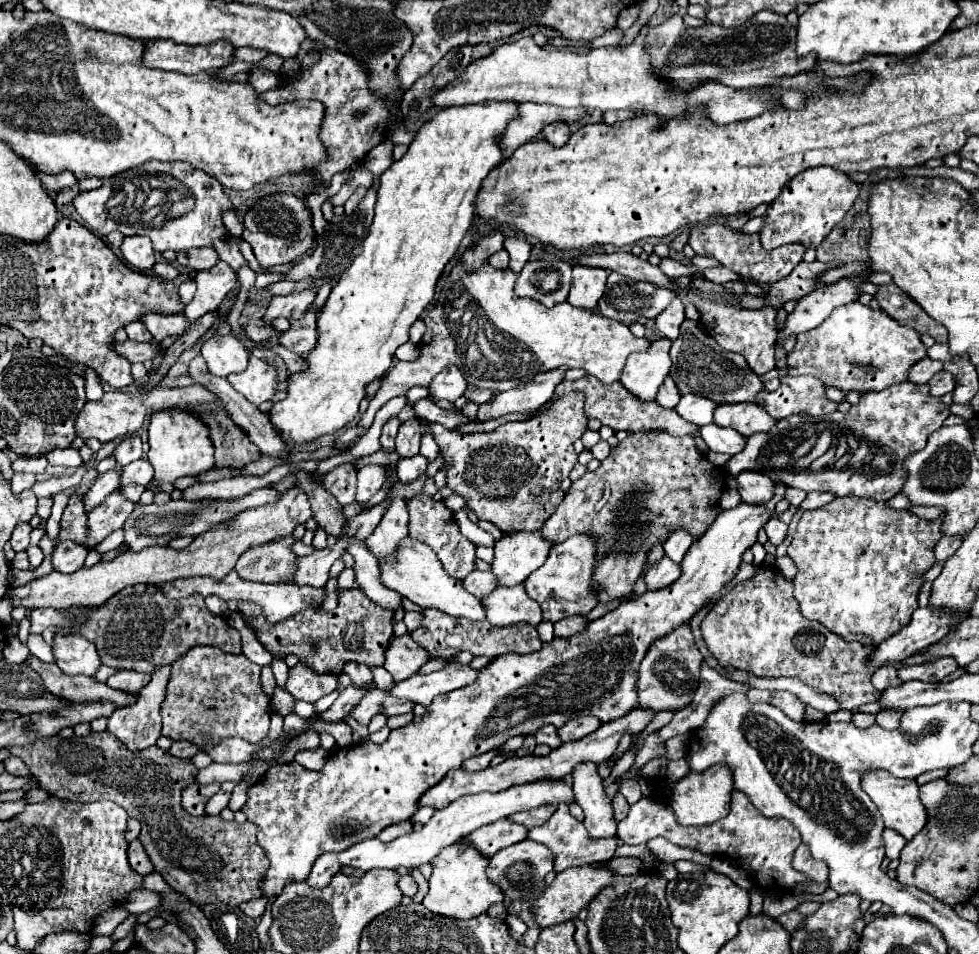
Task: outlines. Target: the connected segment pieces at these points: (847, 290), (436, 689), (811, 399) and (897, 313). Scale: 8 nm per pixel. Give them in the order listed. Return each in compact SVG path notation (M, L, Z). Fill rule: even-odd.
M866 276L864 278L842 278L834 284L822 286L820 290L814 290L808 296L800 298L796 308L788 314L788 320L784 328L780 330L780 334L788 338L790 334L808 332L820 326L820 322L824 322L824 318L828 318L828 314L834 308L844 306L858 298L856 290L862 282L868 282L868 278Z
M450 662L438 672L432 672L432 674L426 674L426 676L414 674L412 678L406 678L404 682L396 682L390 694L406 698L414 704L430 706L430 702L436 696L448 694L452 690L458 690L458 688L472 684L478 678L478 672L480 670L476 670L472 666Z
M784 376L780 380L778 390L774 392L760 390L760 394L756 396L756 404L760 404L776 420L800 412L820 416L838 410L838 404L826 398L826 386L812 376L800 376L800 378Z
M884 284L878 286L876 300L880 304L880 310L884 310L890 318L894 318L898 324L908 326L916 330L918 334L930 334L938 344L948 342L948 332L938 322L932 322L912 298L908 298L896 284Z

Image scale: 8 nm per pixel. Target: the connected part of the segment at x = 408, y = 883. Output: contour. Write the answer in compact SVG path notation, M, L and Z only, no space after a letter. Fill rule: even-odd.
M404 874L404 876L400 878L398 886L400 886L400 890L404 892L404 896L414 896L414 894L418 892L418 884L414 882L414 878L412 878L410 874Z

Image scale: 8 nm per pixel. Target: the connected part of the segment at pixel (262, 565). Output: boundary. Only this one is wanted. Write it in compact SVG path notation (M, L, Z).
M288 536L268 546L256 546L256 550L248 550L248 554L240 556L236 572L240 578L252 582L288 582L296 562L292 544L294 538Z

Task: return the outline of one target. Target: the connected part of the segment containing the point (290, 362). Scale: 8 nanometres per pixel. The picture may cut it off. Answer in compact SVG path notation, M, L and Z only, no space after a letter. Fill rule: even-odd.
M269 341L262 342L262 346L274 352L274 354L278 354L286 362L288 372L302 372L302 370L306 370L306 362L296 352L290 352L290 350L286 350L286 348L278 346L278 344L271 345Z

